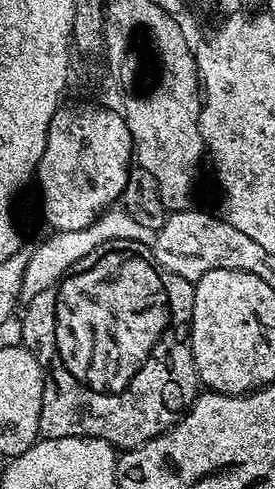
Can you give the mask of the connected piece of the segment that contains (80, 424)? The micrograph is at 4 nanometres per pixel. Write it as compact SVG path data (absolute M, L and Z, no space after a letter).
M98 246L94 250L90 250L90 254L86 254L86 258L74 262L72 269L57 284L42 290L42 294L34 294L34 298L27 301L25 308L28 309L24 312L24 325L21 326L20 332L24 335L23 347L28 348L34 354L34 358L38 358L40 369L44 372L44 393L42 394L42 414L40 415L41 437L45 440L57 440L58 438L89 436L104 440L117 450L127 450L142 446L155 436L161 436L192 407L193 400L188 396L188 366L184 366L182 362L186 362L186 354L192 354L192 303L196 290L193 281L182 278L176 273L171 273L164 278L166 288L172 298L172 340L152 340L146 354L134 366L134 370L142 370L142 372L136 376L136 380L132 384L132 392L128 390L122 396L102 398L102 388L96 388L94 384L90 384L90 380L86 380L82 376L76 376L68 364L76 358L76 352L70 352L72 342L82 336L86 338L86 334L90 334L90 324L86 320L60 320L60 310L66 302L64 286L68 282L70 284L74 282L74 286L76 286L76 282L84 286L84 282L80 280L84 276L90 276L90 280L93 280L94 268L100 262L104 262L106 258L108 258L108 250Z

